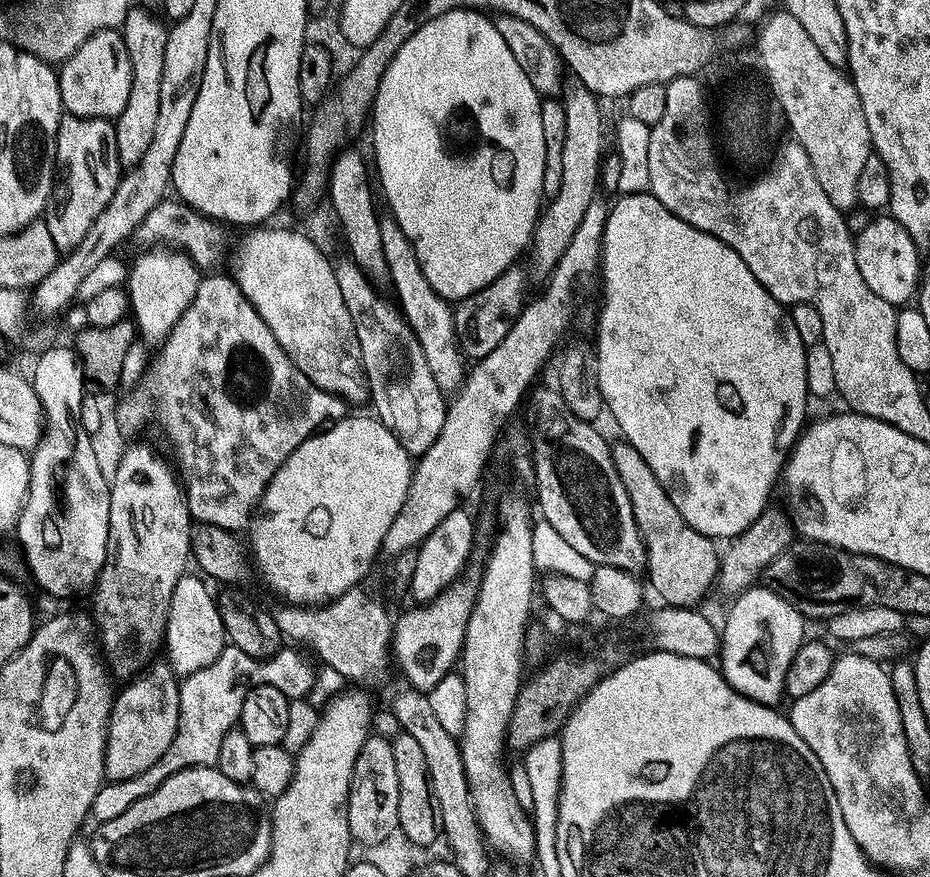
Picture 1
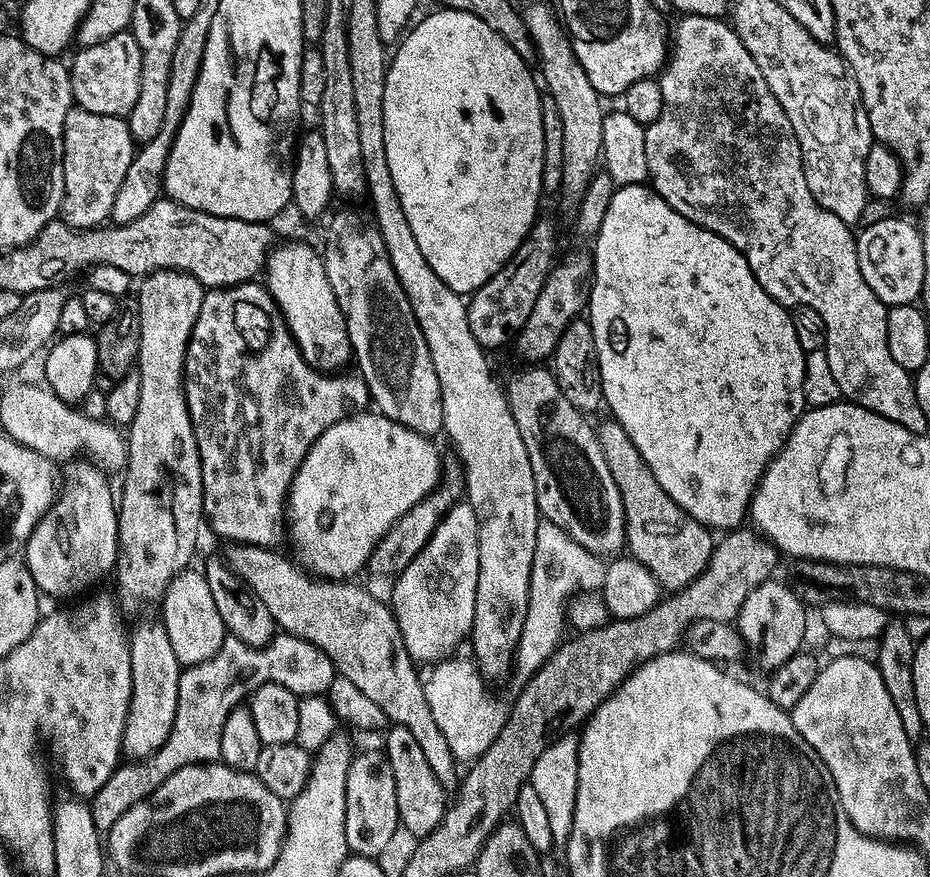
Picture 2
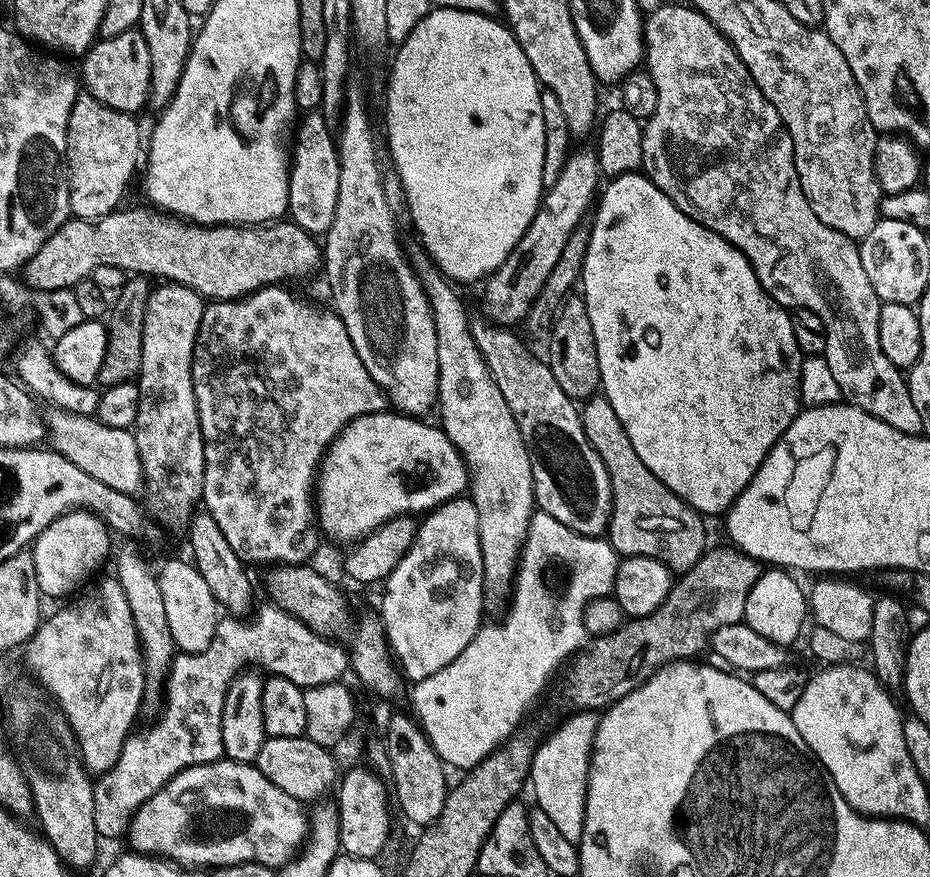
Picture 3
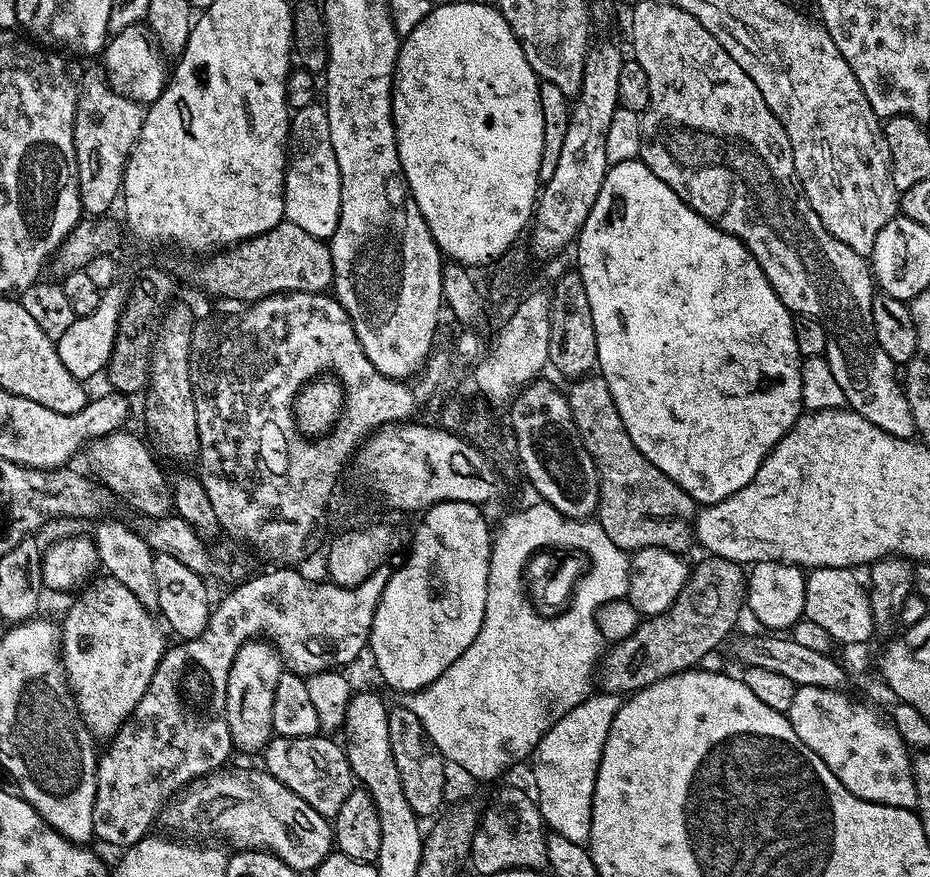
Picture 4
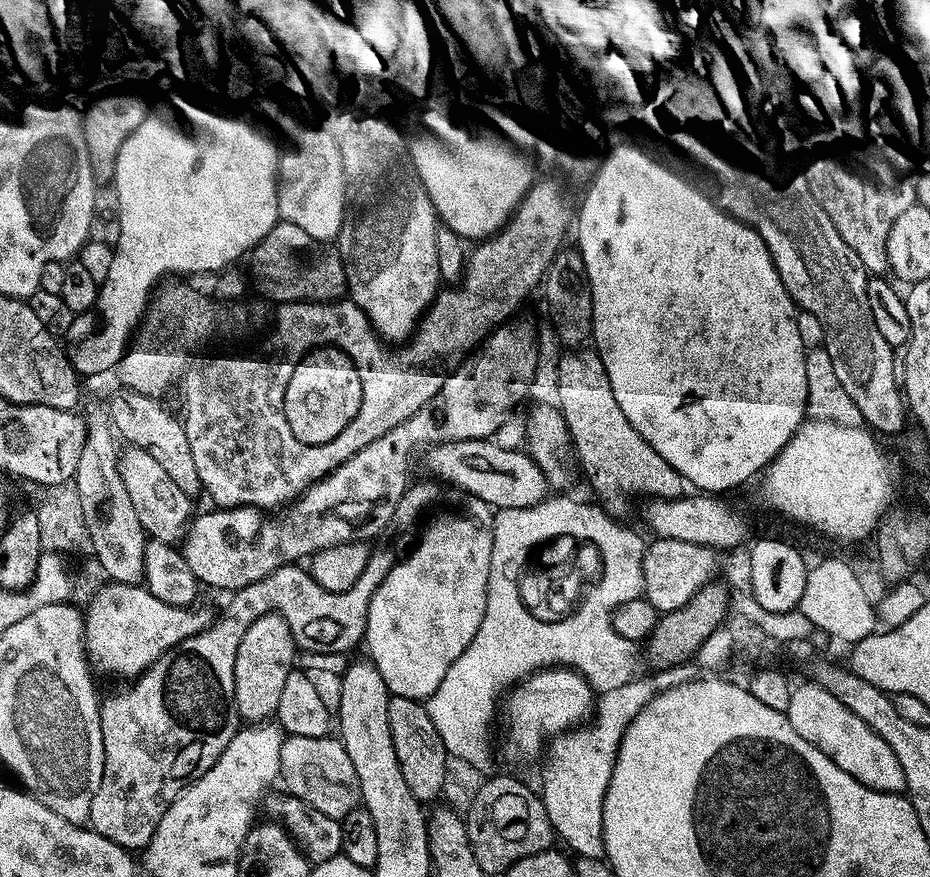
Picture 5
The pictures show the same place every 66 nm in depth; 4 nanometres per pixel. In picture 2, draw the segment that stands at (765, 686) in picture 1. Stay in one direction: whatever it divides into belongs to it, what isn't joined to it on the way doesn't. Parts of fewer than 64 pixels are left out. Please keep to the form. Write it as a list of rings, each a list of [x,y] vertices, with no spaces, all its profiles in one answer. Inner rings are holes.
[[[771,580],[750,592],[737,616],[736,625],[745,645],[756,648],[759,664],[766,672],[771,672],[801,651],[806,634],[806,614],[799,598],[788,587],[778,580]]]

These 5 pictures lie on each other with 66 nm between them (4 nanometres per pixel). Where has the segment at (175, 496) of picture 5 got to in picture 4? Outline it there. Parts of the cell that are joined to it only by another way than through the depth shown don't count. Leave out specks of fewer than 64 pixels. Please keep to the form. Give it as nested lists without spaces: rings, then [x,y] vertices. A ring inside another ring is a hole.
[[[129,430],[112,432],[108,436],[93,439],[92,464],[100,468],[100,477],[105,487],[117,497],[128,496],[128,504],[133,508],[133,513],[141,516],[169,515],[173,511],[173,485],[169,477],[164,477],[158,461],[152,457],[152,452]]]

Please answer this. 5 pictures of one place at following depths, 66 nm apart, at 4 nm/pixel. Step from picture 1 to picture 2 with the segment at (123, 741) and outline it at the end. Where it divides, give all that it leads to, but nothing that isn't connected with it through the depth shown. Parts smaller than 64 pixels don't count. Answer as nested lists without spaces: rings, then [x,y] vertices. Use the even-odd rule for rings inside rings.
[[[159,618],[138,621],[136,629],[131,629],[128,649],[132,671],[132,697],[130,710],[126,714],[122,752],[128,758],[143,758],[163,746],[174,726],[182,665],[178,658],[174,658],[174,649],[170,647],[170,634],[166,634],[164,621]]]

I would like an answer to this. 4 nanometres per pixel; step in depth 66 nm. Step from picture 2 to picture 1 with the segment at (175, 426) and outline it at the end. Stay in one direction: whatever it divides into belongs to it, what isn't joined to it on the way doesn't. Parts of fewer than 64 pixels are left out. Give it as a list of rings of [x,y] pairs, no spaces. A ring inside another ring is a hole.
[[[152,246],[136,261],[131,261],[126,281],[130,316],[134,321],[138,336],[144,342],[162,342],[174,330],[178,318],[194,300],[202,279],[201,269],[197,268],[187,252],[167,246]],[[132,444],[121,454],[120,465],[112,476],[112,489],[106,495],[106,502],[110,506],[108,561],[102,566],[94,585],[96,597],[92,600],[90,612],[94,617],[98,644],[111,675],[113,672],[116,676],[132,678],[153,663],[155,656],[152,655],[161,651],[164,642],[170,594],[174,594],[174,586],[178,586],[178,582],[189,571],[191,526],[194,521],[188,509],[183,483],[178,479],[173,465],[169,464],[150,445]]]

